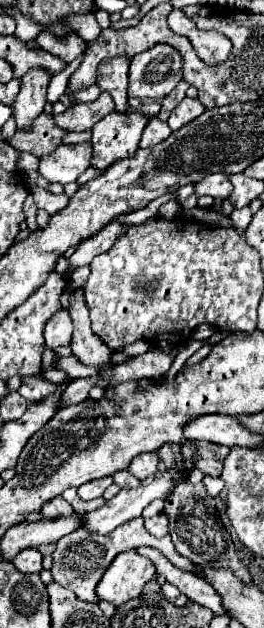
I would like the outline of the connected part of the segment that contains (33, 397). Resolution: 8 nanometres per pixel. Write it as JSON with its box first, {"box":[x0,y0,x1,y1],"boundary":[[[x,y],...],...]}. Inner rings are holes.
{"box":[18,376,56,404],"boundary":[[[42,376],[38,378],[22,378],[22,386],[18,390],[20,396],[24,396],[30,404],[34,402],[42,402],[48,396],[52,396],[56,392],[56,386],[48,380],[44,380]]]}

